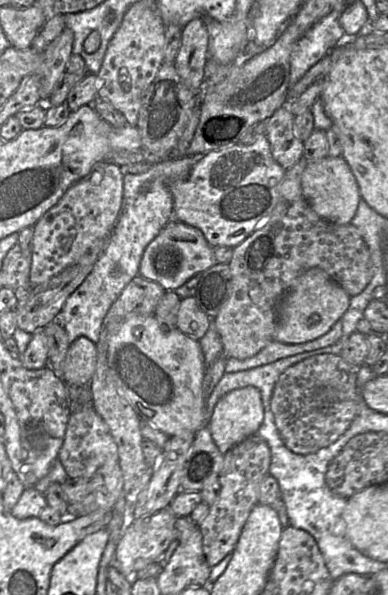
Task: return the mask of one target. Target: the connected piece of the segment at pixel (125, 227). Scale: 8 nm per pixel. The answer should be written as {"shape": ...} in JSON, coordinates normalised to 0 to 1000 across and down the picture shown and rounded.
{"shape":[[[515,264],[436,267],[392,279],[371,291],[322,292],[314,350],[278,405],[237,455],[178,497],[152,528],[152,539],[168,550],[180,578],[209,565],[224,566],[242,576],[255,573],[265,538],[286,513],[325,479],[358,462],[374,417],[446,368],[446,329],[438,309],[479,301]]]}

